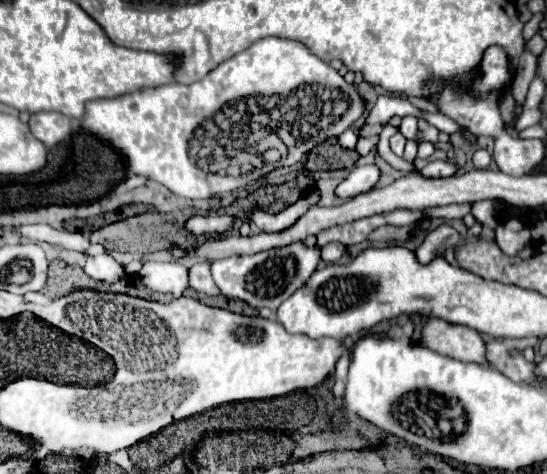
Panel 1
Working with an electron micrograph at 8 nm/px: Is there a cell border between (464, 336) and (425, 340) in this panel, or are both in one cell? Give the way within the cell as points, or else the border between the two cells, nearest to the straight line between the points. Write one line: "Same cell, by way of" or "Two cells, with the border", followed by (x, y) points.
Same cell, by way of (466, 333)

